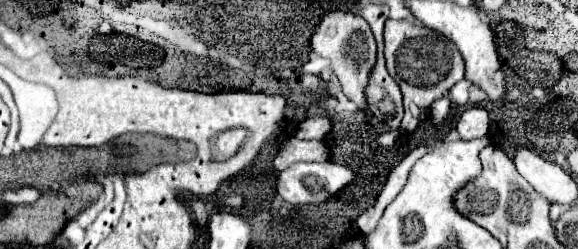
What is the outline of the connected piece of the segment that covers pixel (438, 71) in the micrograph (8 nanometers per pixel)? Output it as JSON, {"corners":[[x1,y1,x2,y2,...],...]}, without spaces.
{"corners":[[386,20,384,42,386,68,398,82,404,96,404,118,400,124,400,134,412,134,420,126,420,122,430,116,432,102,444,98,450,88,464,78,464,60,458,48,448,38,406,20]]}

